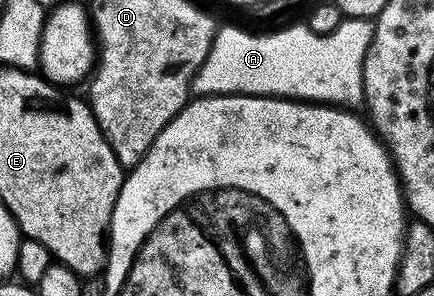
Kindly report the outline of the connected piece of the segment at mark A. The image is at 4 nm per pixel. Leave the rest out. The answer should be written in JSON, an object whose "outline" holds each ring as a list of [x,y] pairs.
{"outline":[[[351,17],[342,20],[339,27],[335,27],[335,31],[331,31],[327,35],[319,35],[315,31],[309,29],[308,24],[293,25],[290,29],[281,29],[278,33],[248,33],[245,29],[224,29],[218,28],[217,36],[213,38],[213,46],[207,55],[207,59],[203,59],[199,71],[193,77],[192,92],[198,97],[280,97],[282,99],[292,99],[295,101],[311,101],[323,105],[335,105],[338,107],[357,107],[365,100],[365,92],[363,91],[363,59],[367,55],[369,45],[373,41],[373,21],[364,17]]]}

